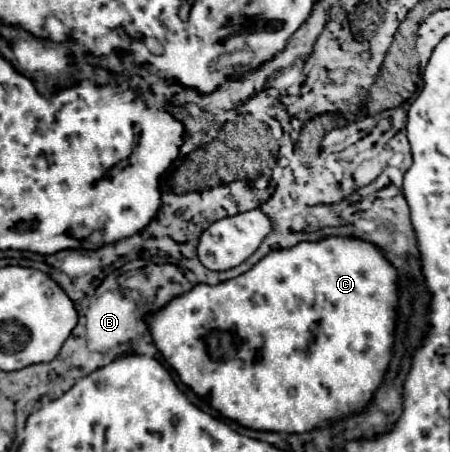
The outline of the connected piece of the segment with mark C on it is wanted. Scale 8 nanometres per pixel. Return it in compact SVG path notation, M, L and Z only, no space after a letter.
M327 237L315 243L299 243L291 249L281 249L269 253L251 267L247 273L223 281L215 287L211 285L195 285L191 291L173 297L163 309L145 315L145 323L151 331L155 347L161 351L165 361L177 371L179 379L191 387L197 395L205 397L209 405L219 411L225 419L237 421L243 427L257 431L281 431L281 433L305 433L315 427L327 425L327 421L339 419L343 415L359 411L365 403L371 401L375 389L381 385L383 375L387 371L393 347L393 331L395 331L395 307L397 307L397 271L383 257L383 253L361 239L343 239L343 237Z

